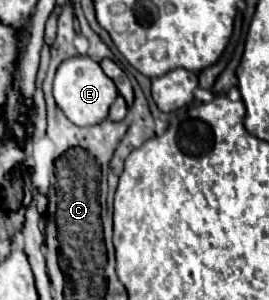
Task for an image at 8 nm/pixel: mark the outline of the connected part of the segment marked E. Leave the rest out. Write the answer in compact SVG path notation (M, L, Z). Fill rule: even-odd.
M90 56L68 58L56 70L56 78L54 78L56 104L66 114L66 118L70 122L74 122L76 126L94 126L94 124L106 120L108 110L116 96L118 96L118 90L116 90L114 82L102 72L100 64L96 60L92 60Z

